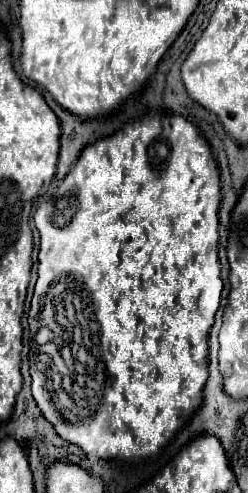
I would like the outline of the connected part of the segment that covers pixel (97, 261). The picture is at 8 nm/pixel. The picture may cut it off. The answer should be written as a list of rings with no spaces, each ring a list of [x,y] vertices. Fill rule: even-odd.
[[[151,111],[147,117],[125,125],[115,135],[99,139],[95,145],[83,149],[79,161],[71,167],[71,173],[67,173],[67,177],[47,201],[47,205],[39,205],[39,209],[35,211],[35,225],[41,233],[41,247],[39,279],[35,283],[35,293],[31,299],[29,321],[51,321],[51,325],[29,325],[29,329],[31,333],[39,333],[39,341],[51,341],[51,349],[35,349],[35,353],[29,355],[31,391],[41,415],[49,423],[53,423],[57,435],[69,443],[79,445],[87,455],[95,455],[99,459],[155,459],[159,451],[177,435],[177,431],[193,417],[193,413],[203,403],[203,389],[209,371],[207,335],[213,325],[213,317],[219,309],[223,289],[217,259],[217,209],[221,203],[219,189],[219,171],[213,161],[211,149],[201,137],[199,129],[191,121],[185,121],[185,117],[181,115],[153,115]],[[89,373],[103,373],[103,401],[95,405],[95,411],[87,409],[87,401],[91,401],[91,379],[85,375]]]

